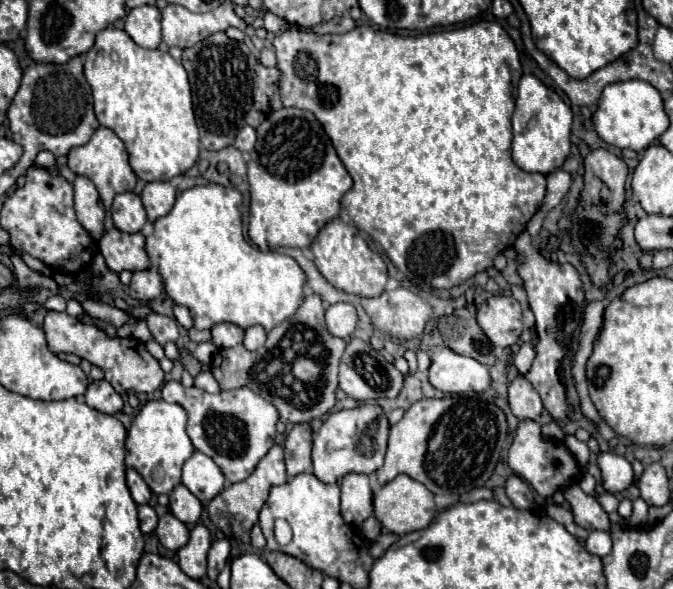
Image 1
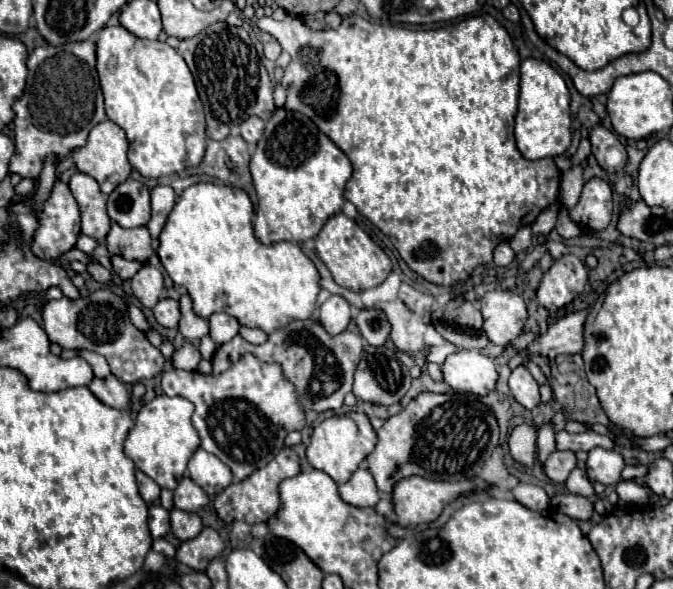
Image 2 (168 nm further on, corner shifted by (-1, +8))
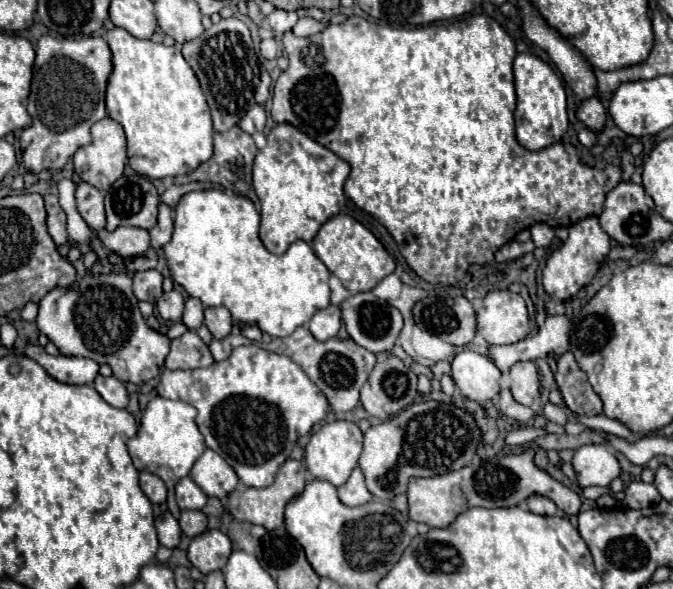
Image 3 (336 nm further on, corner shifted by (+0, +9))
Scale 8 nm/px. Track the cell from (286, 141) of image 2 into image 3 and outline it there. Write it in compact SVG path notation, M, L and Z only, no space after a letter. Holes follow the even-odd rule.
M278 123L266 141L266 147L254 159L252 183L262 207L260 239L270 253L282 255L298 239L310 243L322 223L340 213L346 205L342 187L350 175L350 165L330 149L326 159L326 147L290 123ZM286 143L290 145L288 151L284 151Z

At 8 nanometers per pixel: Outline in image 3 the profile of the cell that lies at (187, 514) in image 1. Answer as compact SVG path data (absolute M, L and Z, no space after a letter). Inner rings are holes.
M190 477L180 479L180 483L176 485L176 503L180 509L202 509L206 501L208 497Z

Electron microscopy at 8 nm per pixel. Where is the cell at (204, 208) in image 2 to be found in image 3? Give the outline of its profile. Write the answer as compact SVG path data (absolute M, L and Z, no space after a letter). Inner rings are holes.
M220 189L190 191L180 199L180 207L176 207L174 233L170 243L164 245L164 255L172 279L182 285L188 295L200 299L206 309L226 307L236 325L258 325L263 333L284 337L296 327L308 323L318 309L328 307L330 271L304 241L294 241L284 255L272 255L260 241L259 228L260 215L248 197L228 195Z

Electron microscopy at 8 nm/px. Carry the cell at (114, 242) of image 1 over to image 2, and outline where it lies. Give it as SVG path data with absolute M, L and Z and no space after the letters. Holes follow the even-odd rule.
M111 224L111 230L107 234L107 250L109 254L119 254L127 260L147 262L147 258L153 254L149 230L145 226L127 230L119 224Z

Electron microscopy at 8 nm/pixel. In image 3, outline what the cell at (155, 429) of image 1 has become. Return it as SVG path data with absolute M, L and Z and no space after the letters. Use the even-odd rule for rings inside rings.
M156 395L148 401L148 405L142 413L140 429L138 429L136 437L128 439L128 443L126 443L130 457L134 461L134 467L138 471L150 471L164 481L164 485L168 489L168 501L166 503L176 517L178 517L180 509L178 509L176 499L174 499L174 487L182 477L186 477L190 473L194 461L206 449L204 437L198 431L194 419L196 419L196 409L190 403L172 401L172 399L164 399L164 397Z

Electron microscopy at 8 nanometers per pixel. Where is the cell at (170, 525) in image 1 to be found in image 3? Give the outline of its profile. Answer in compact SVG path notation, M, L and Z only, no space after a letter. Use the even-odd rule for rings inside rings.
M182 511L178 521L180 521L182 533L188 535L188 537L200 535L202 531L206 531L206 525L208 525L206 515L202 511Z

